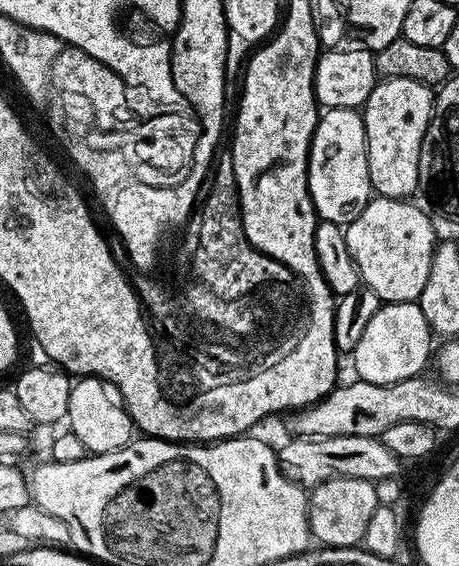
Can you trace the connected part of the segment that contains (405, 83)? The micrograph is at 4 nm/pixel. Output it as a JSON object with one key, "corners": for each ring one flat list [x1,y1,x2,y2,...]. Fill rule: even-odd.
{"corners":[[410,78,381,79,374,86,370,98,364,103,362,115,366,142,368,143,368,165,370,166,370,182,376,196,385,196,395,200,411,197,412,191,420,188,420,147,428,124,432,121,432,102,434,92,429,85,414,82]]}

